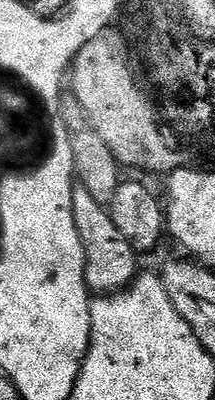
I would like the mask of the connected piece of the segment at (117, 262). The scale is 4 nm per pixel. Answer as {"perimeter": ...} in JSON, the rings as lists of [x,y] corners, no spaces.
{"perimeter":[[[76,184],[72,188],[72,211],[74,228],[78,228],[78,240],[82,240],[84,249],[84,278],[89,291],[96,296],[107,296],[131,286],[138,274],[138,251],[118,232],[105,203],[96,202],[84,186]]]}

